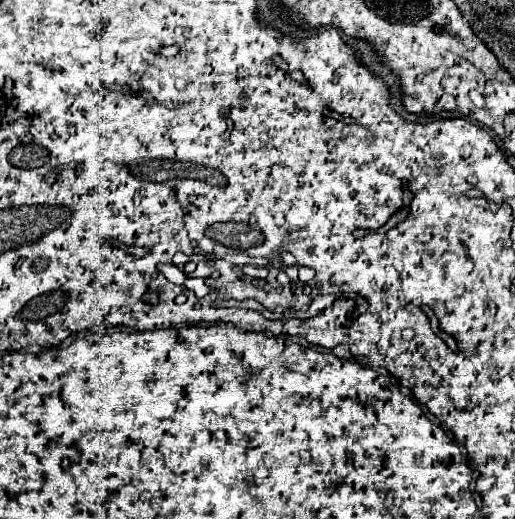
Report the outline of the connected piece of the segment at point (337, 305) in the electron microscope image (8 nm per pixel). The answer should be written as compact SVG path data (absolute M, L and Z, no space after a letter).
M337 298L329 308L319 312L315 318L293 320L291 330L293 334L303 336L309 344L321 344L327 348L335 348L343 344L343 326L349 322L349 306L357 306L349 298Z

